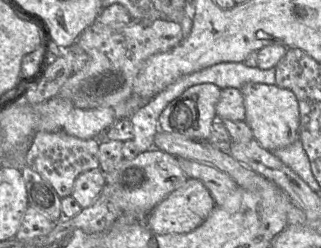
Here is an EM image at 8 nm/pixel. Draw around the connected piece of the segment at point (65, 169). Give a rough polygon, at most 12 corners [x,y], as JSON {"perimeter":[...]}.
{"perimeter":[[37,133],[26,164],[61,198],[99,169],[99,140]]}

